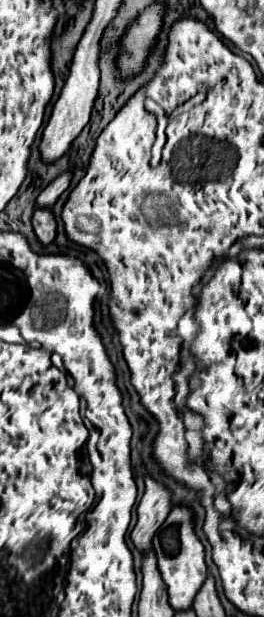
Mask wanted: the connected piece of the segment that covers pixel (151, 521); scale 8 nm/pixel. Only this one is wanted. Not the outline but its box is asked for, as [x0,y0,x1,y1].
[132,472,172,552]

